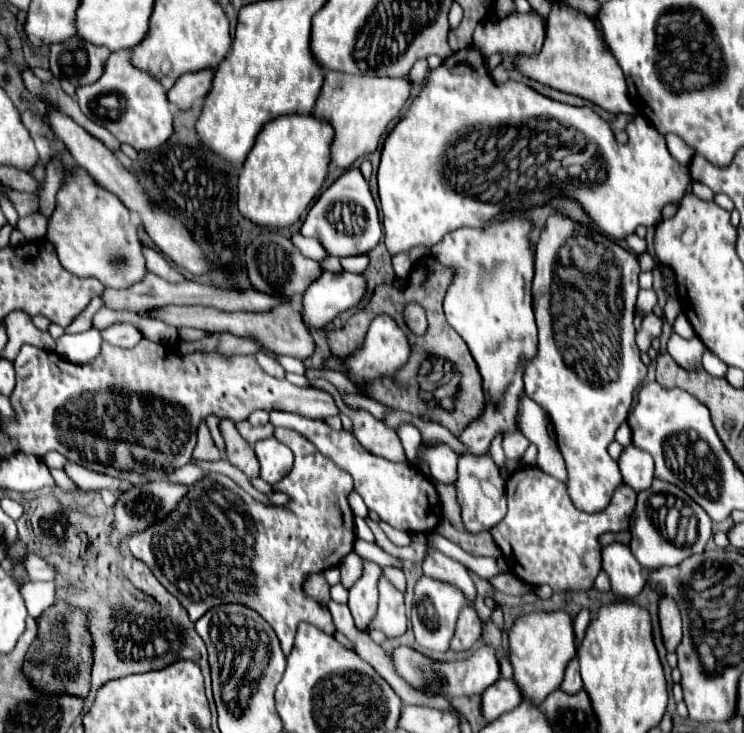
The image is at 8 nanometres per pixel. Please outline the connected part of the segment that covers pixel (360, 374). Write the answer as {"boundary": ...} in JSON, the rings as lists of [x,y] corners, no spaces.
{"boundary":[[[378,316],[372,320],[364,346],[362,346],[362,350],[356,352],[356,356],[350,356],[344,362],[338,362],[334,356],[330,356],[326,366],[330,370],[338,370],[338,372],[344,370],[344,372],[352,374],[354,382],[368,382],[368,380],[376,380],[380,376],[392,376],[402,364],[406,364],[408,356],[410,356],[410,346],[408,346],[406,334],[398,328],[398,324],[390,316]]]}

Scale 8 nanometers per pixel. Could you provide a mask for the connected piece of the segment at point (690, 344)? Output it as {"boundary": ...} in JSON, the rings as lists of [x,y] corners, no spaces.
{"boundary":[[[672,334],[668,340],[668,354],[684,368],[692,368],[700,364],[700,356],[706,350],[701,340],[695,336],[692,340],[684,340],[678,334]]]}

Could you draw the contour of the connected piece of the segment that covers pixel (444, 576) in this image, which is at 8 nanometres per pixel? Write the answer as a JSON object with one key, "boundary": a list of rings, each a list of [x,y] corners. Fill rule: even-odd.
{"boundary":[[[430,550],[428,556],[426,556],[426,560],[424,560],[424,574],[430,576],[430,578],[434,578],[434,580],[448,582],[448,584],[456,586],[466,596],[466,600],[470,604],[474,604],[474,600],[476,600],[476,588],[474,588],[474,582],[470,578],[468,570],[460,562],[444,556],[438,550]]]}

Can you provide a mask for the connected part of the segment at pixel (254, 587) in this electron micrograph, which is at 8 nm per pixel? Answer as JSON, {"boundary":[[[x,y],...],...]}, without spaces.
{"boundary":[[[274,428],[274,438],[294,452],[294,466],[290,474],[274,486],[278,492],[286,492],[290,496],[290,502],[286,506],[268,508],[248,496],[230,478],[208,474],[188,488],[188,494],[168,516],[156,520],[144,532],[128,536],[128,548],[136,558],[144,560],[160,584],[180,600],[192,622],[196,622],[214,606],[228,602],[244,604],[256,610],[272,626],[282,644],[282,650],[288,654],[292,650],[300,622],[308,622],[334,636],[336,628],[332,624],[330,612],[304,592],[304,582],[310,578],[310,574],[338,566],[340,560],[352,552],[354,514],[348,506],[348,494],[354,486],[352,476],[346,470],[336,466],[330,458],[322,456],[318,448],[312,442],[304,440],[304,436],[296,430]]]}

